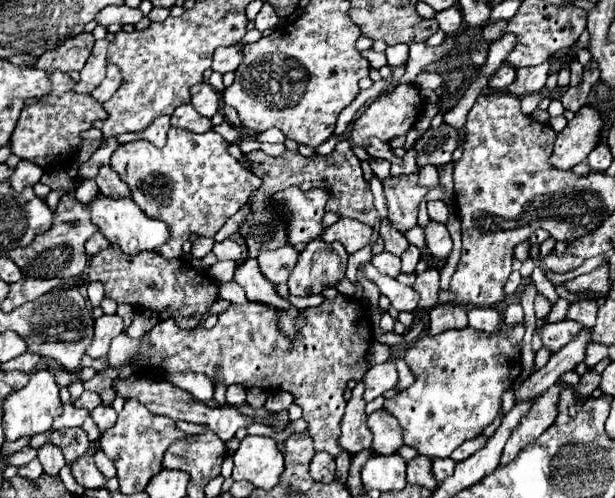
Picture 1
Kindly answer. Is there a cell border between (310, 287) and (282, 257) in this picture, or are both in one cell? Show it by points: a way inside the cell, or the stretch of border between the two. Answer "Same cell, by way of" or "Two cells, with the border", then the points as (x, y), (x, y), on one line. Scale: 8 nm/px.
Two cells, with the border (288, 284), (290, 273), (293, 272), (293, 268), (295, 268), (295, 266), (297, 265), (299, 254)

